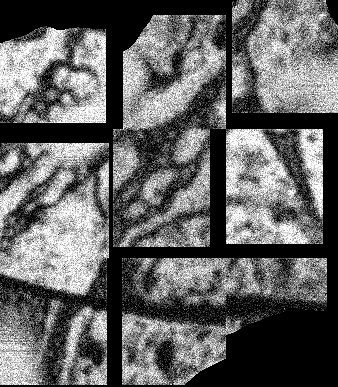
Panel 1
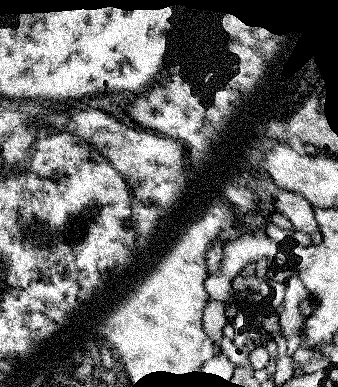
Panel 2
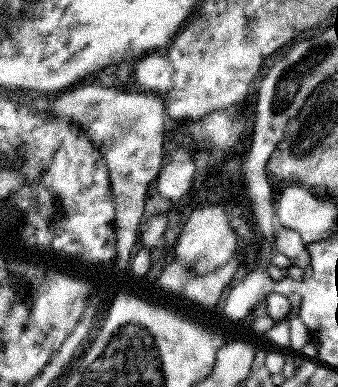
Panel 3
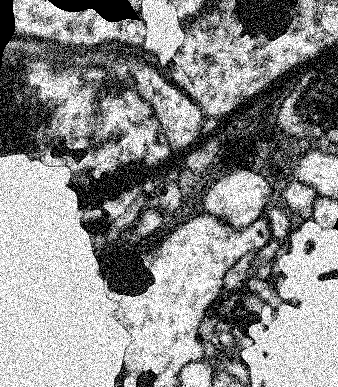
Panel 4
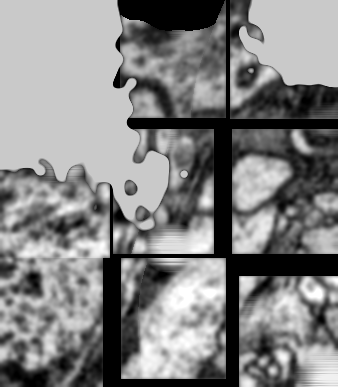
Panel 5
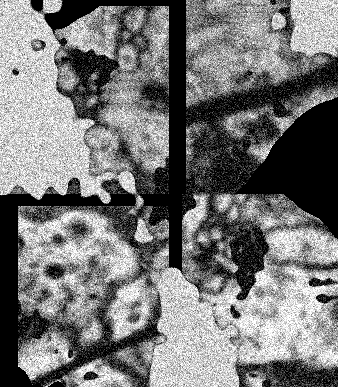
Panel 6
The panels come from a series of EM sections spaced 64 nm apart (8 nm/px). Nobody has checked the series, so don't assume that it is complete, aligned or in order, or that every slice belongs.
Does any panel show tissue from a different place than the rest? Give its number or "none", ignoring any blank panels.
none

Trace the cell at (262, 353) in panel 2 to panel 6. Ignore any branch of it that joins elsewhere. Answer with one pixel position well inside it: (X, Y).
(222, 199)

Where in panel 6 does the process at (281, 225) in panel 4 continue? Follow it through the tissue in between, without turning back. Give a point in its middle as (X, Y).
(91, 101)

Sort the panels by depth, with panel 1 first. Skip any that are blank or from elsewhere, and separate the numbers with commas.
1, 3, 2, 4, 6, 5

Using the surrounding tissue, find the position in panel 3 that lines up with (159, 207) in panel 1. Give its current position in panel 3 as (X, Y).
(134, 232)

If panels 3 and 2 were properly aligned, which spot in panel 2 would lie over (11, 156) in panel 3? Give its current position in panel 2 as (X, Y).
(13, 166)

